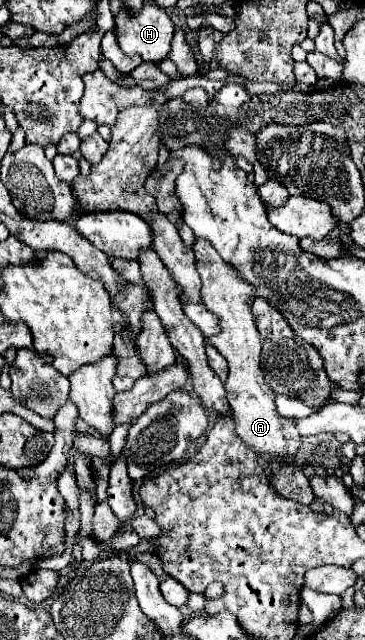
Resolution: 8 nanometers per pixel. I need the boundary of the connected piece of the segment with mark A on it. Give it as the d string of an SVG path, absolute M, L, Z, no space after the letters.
M208 241L194 243L194 255L196 255L196 269L202 277L202 303L220 319L222 331L210 339L206 339L210 345L214 345L222 357L228 361L230 375L224 383L226 397L232 409L232 417L236 423L236 435L244 441L248 449L252 449L256 455L266 457L266 475L272 485L272 489L292 501L298 501L302 505L310 505L314 501L312 487L308 483L308 477L298 469L294 457L298 453L298 447L302 445L302 437L296 429L296 423L292 419L286 419L278 415L276 403L274 403L274 391L264 381L262 369L260 369L260 335L254 325L254 317L250 313L250 303L254 299L254 287L246 285L230 265L222 261L222 257L216 253L216 249Z

